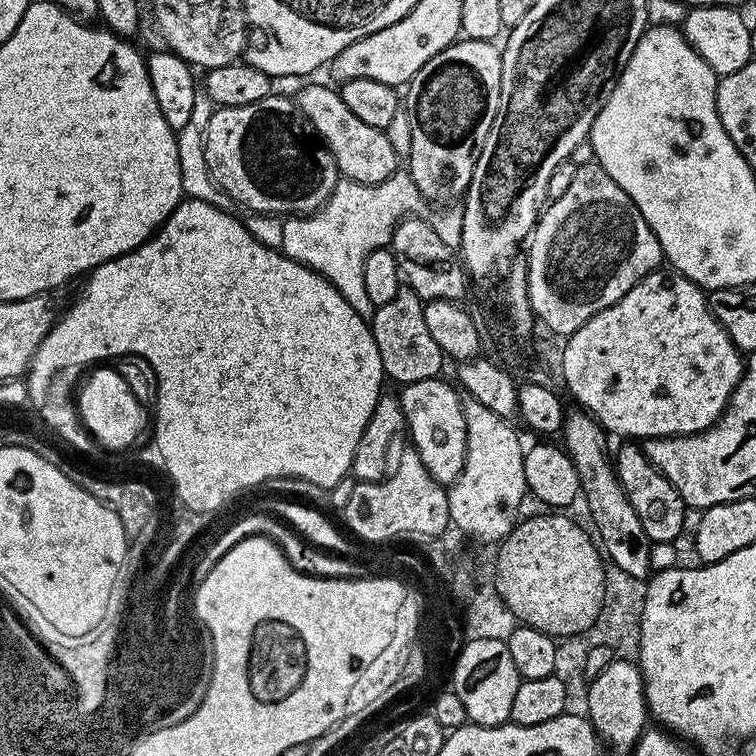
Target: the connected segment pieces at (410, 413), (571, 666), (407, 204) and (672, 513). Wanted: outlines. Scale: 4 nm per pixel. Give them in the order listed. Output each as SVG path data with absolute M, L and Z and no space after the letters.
M441 377L405 384L399 391L396 397L407 431L410 430L412 436L413 449L436 481L445 486L452 485L464 469L467 452L467 427L461 395L459 397Z
M609 563L604 569L604 605L587 632L565 639L556 645L556 657L554 658L554 675L564 681L564 685L570 690L576 690L579 686L584 667L586 666L586 654L590 653L592 646L609 644L620 654L628 654L640 643L640 615L644 605L645 585L638 578L634 578L626 570L622 570L617 564Z
M397 170L394 175L378 184L364 184L341 177L330 198L315 212L292 214L285 217L280 230L280 250L291 260L305 264L326 277L340 294L350 303L351 308L364 321L371 323L377 305L372 303L366 291L365 262L372 252L385 249L392 240L396 225L409 216L418 216L426 202L417 184L406 170Z
M624 442L614 452L614 467L620 485L624 488L630 506L634 506L634 514L638 514L638 522L642 522L642 530L646 530L649 540L679 541L680 531L686 528L686 505L684 499L674 490L674 486L652 465L644 453L643 447L636 442Z

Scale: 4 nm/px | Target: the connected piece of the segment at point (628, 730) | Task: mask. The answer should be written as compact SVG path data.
M615 658L602 670L602 674L591 677L588 688L587 719L591 720L596 735L605 745L612 748L635 749L636 743L646 731L650 713L644 697L644 676L639 663L628 661L628 658Z

